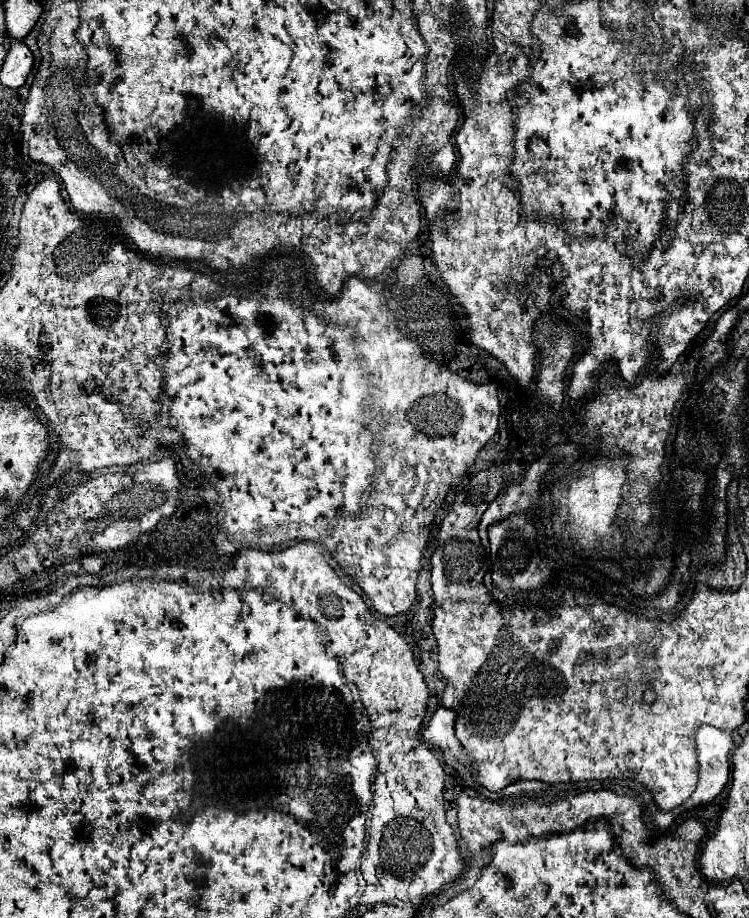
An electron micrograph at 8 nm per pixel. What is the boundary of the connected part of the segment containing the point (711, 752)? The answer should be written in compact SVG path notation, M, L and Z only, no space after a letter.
M701 726L697 732L699 784L695 790L695 806L715 800L729 780L729 754L733 748L731 734Z

